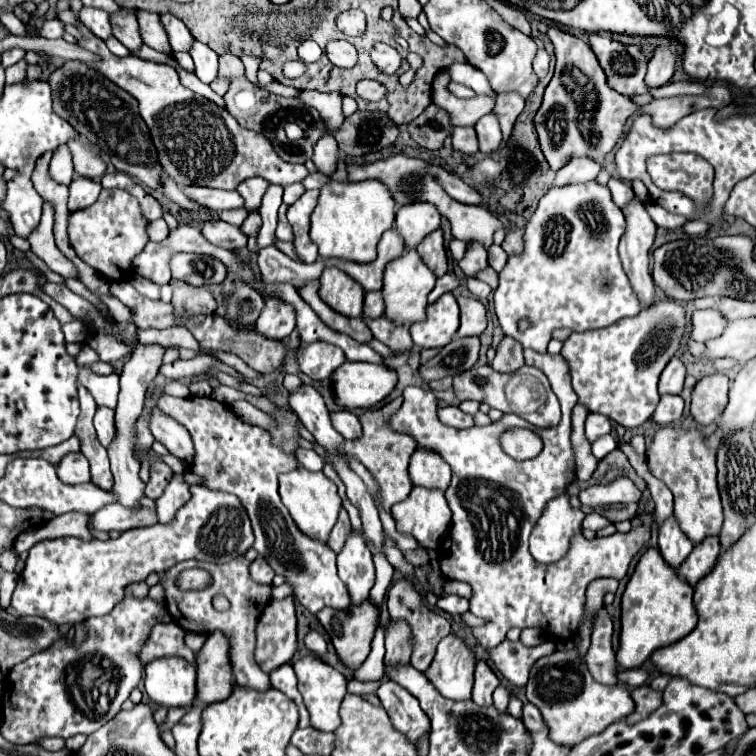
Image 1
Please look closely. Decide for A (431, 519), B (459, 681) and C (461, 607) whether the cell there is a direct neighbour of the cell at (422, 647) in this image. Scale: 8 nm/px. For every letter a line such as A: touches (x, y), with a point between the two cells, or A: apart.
A: apart
B: touches (436, 650)
C: touches (442, 612)

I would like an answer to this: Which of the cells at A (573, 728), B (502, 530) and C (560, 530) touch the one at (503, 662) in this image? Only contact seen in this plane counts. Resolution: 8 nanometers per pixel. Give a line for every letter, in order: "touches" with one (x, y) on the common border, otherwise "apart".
A: touches (535, 662)
B: touches (496, 644)
C: apart

